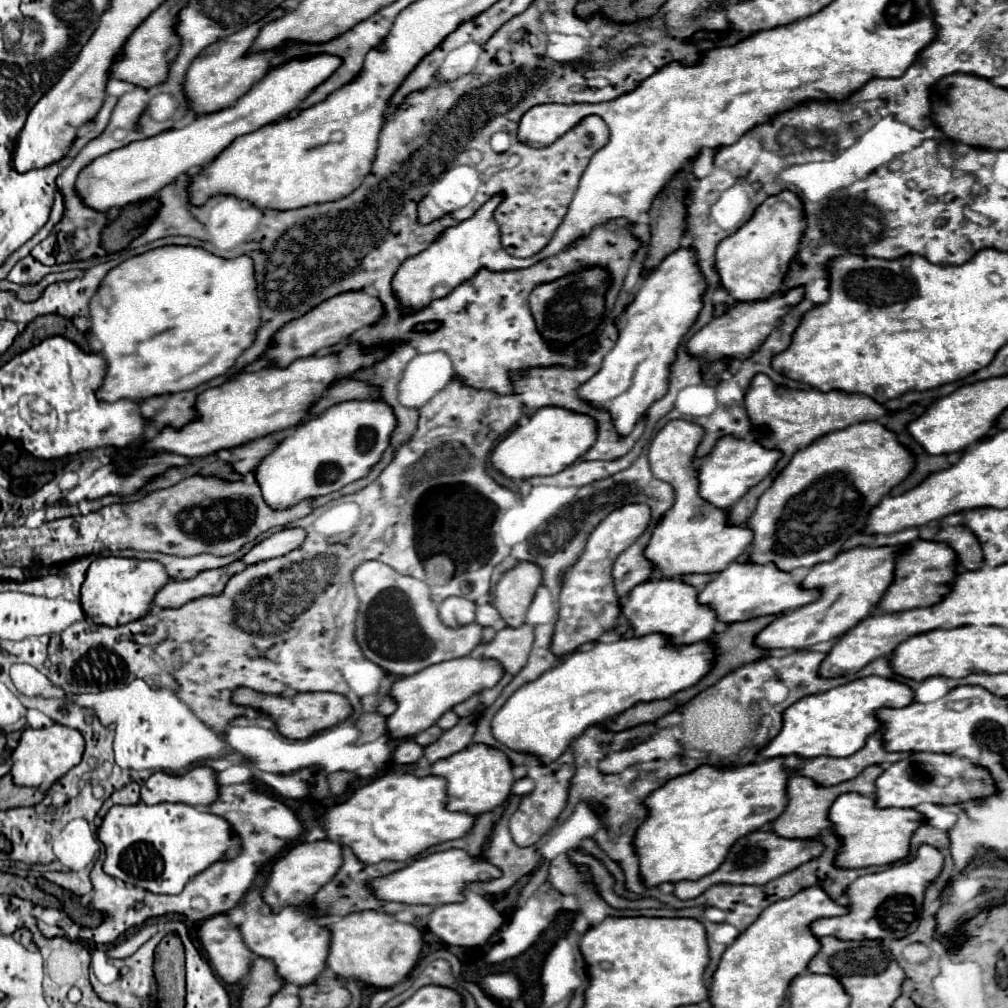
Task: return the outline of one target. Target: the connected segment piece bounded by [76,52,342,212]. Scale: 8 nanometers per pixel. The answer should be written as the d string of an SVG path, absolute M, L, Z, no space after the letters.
M308 54L292 58L276 68L272 68L260 82L256 82L246 94L242 94L230 108L202 114L192 124L168 130L138 142L132 142L124 148L118 148L110 154L96 158L90 166L82 170L76 180L76 190L88 206L94 210L106 212L116 206L134 204L146 198L152 198L164 186L172 184L182 174L194 174L208 162L216 160L224 148L228 148L238 136L258 130L270 122L288 116L300 106L300 102L324 80L328 80L338 68L342 58L334 54Z

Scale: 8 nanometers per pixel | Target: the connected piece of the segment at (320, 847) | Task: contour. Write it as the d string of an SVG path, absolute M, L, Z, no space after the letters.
M328 840L302 842L302 844L294 846L290 852L286 852L274 864L272 874L262 890L262 896L274 912L278 912L280 908L290 906L290 904L302 904L302 902L310 900L316 894L316 890L320 890L320 886L324 886L324 882L332 880L332 874L336 874L336 870L340 870L340 862L344 862L344 860L342 860L342 846L338 842L328 842Z

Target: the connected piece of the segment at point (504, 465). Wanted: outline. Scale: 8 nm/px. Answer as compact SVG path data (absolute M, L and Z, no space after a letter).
M544 406L526 424L518 424L506 438L500 440L492 452L492 466L514 480L556 474L576 462L576 458L584 456L592 442L596 442L596 434L598 422L594 416L560 410L560 406Z

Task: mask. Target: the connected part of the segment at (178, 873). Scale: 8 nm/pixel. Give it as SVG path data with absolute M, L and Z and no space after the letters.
M188 804L112 806L98 828L98 840L106 848L104 872L154 894L178 894L188 878L204 872L212 862L240 854L240 838L228 834L228 826L232 824L224 818Z

